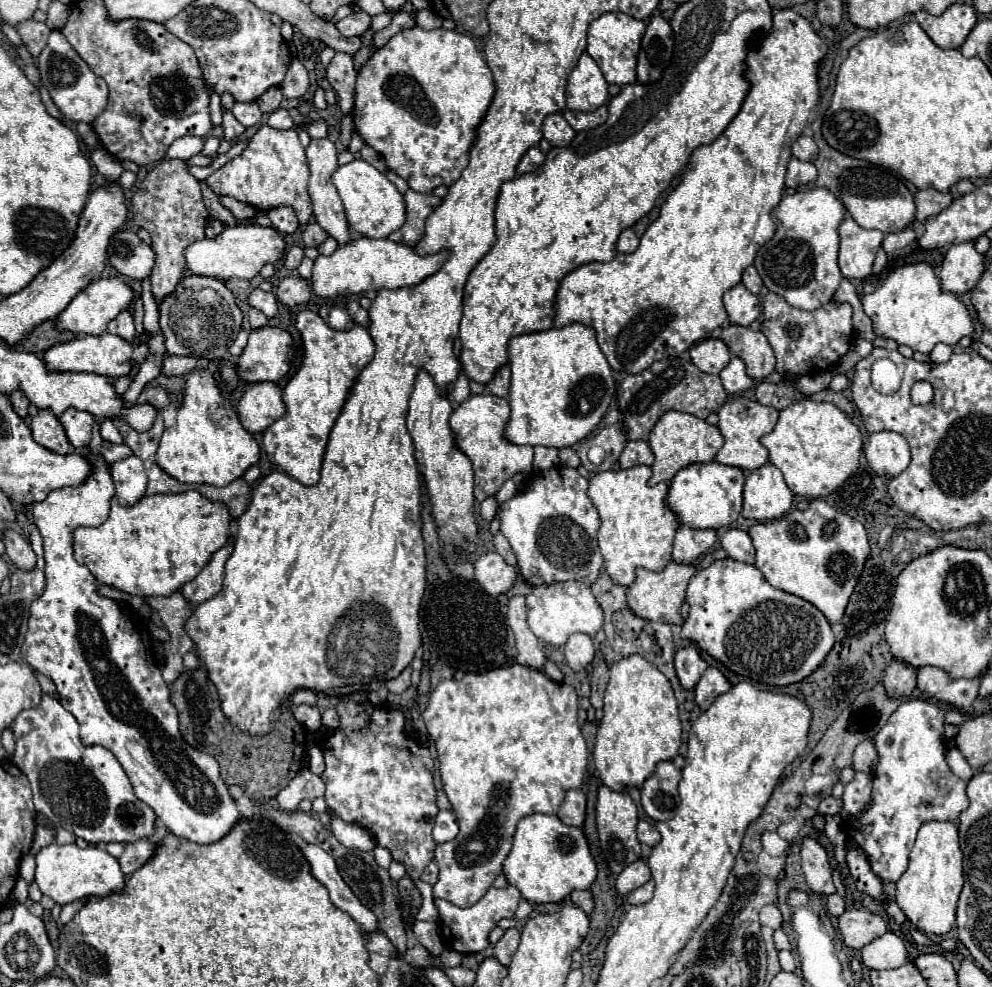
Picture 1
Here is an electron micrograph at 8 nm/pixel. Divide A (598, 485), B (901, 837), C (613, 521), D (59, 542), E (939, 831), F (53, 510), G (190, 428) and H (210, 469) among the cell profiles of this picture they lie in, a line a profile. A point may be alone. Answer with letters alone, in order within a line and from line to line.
A C
B
D F
E
G H

